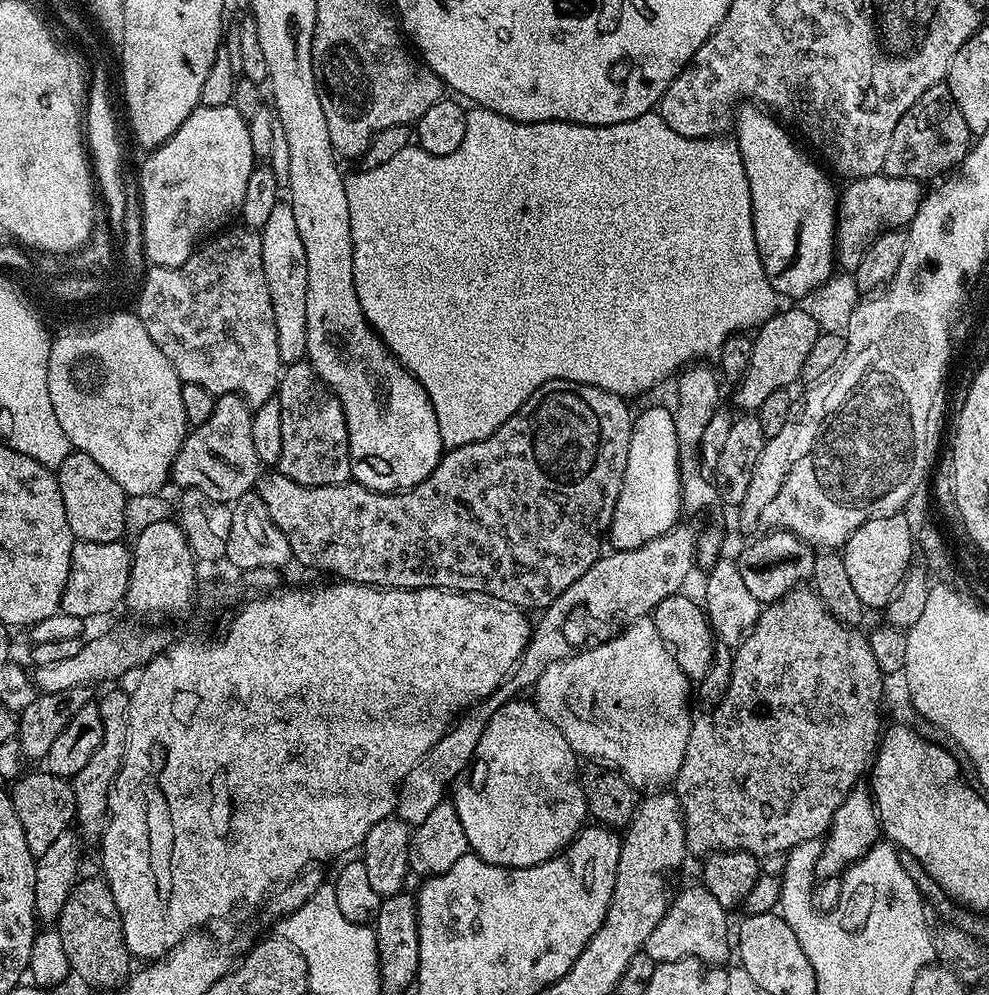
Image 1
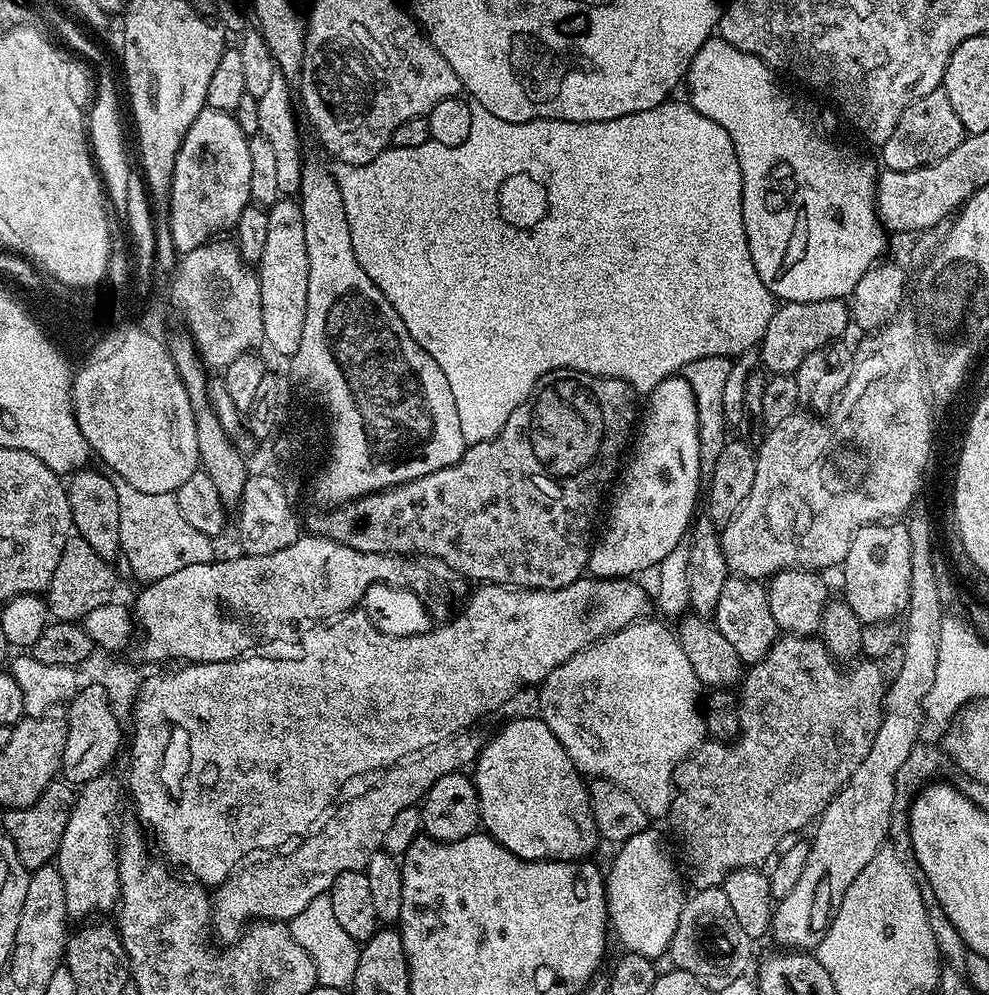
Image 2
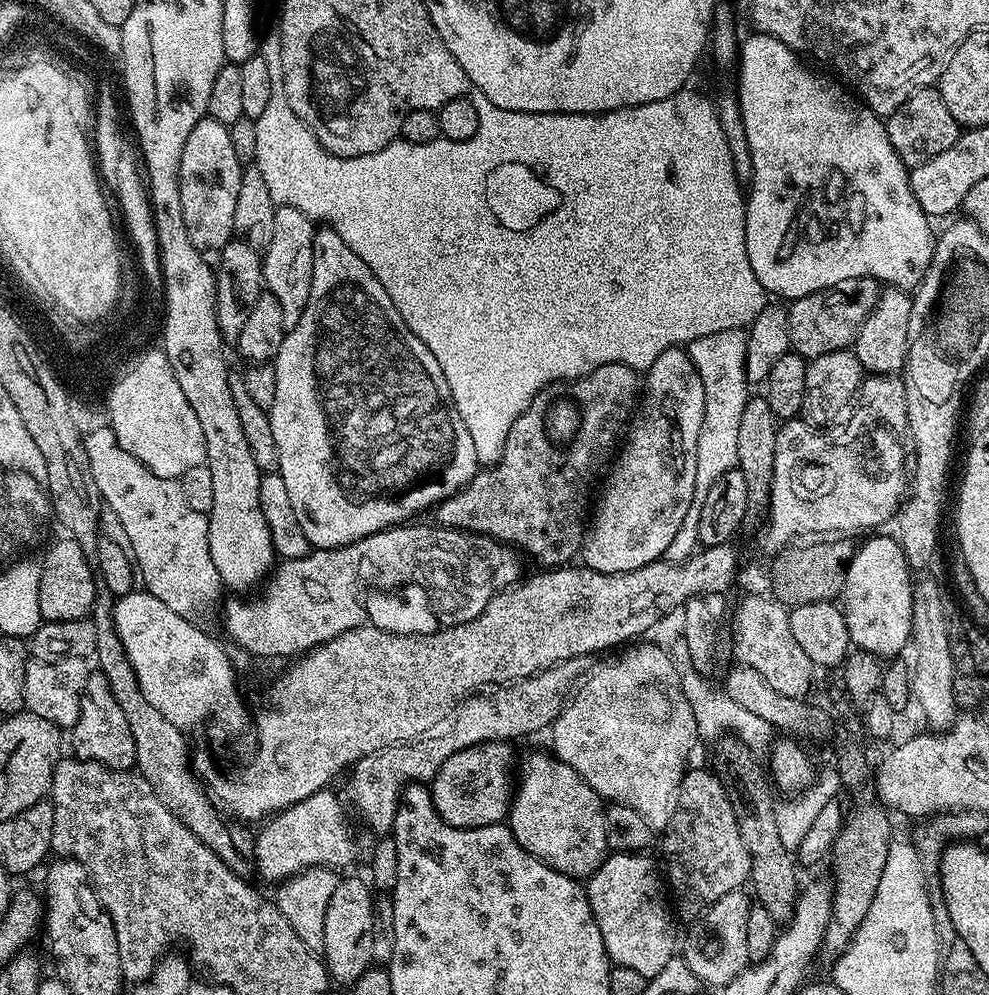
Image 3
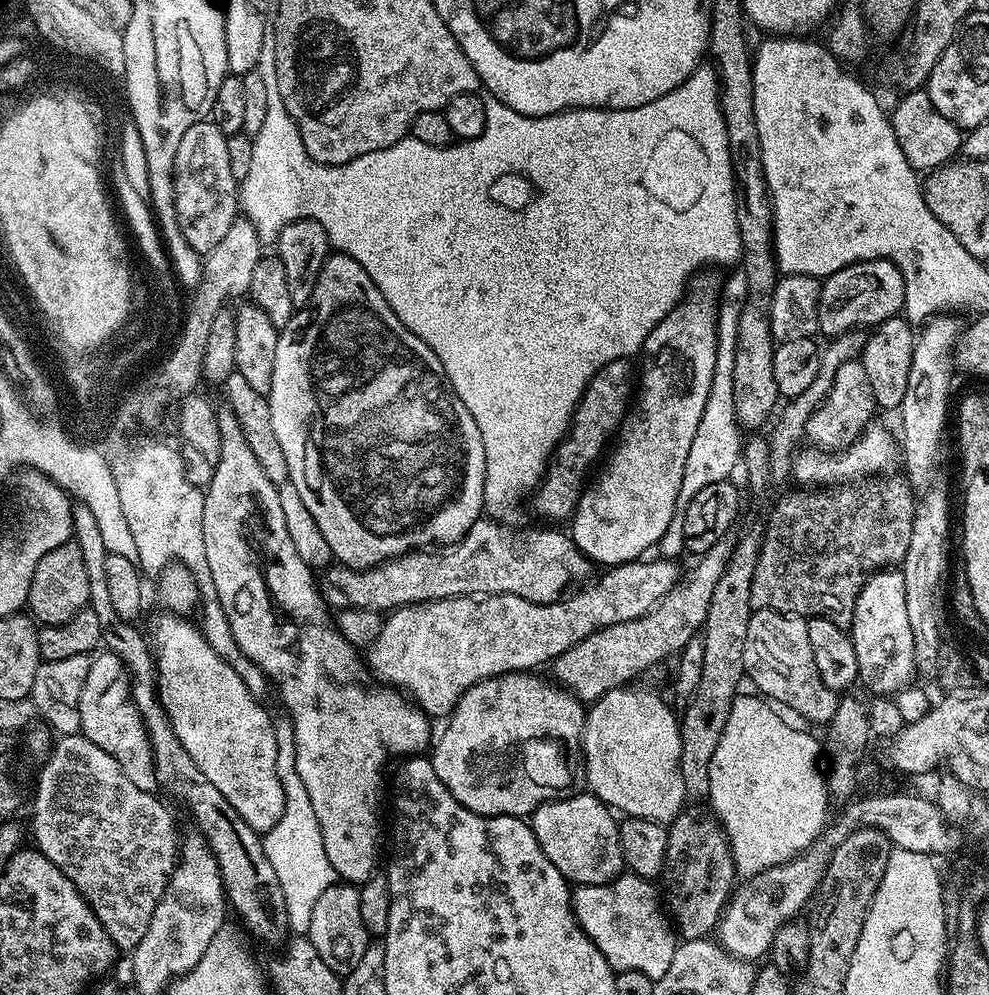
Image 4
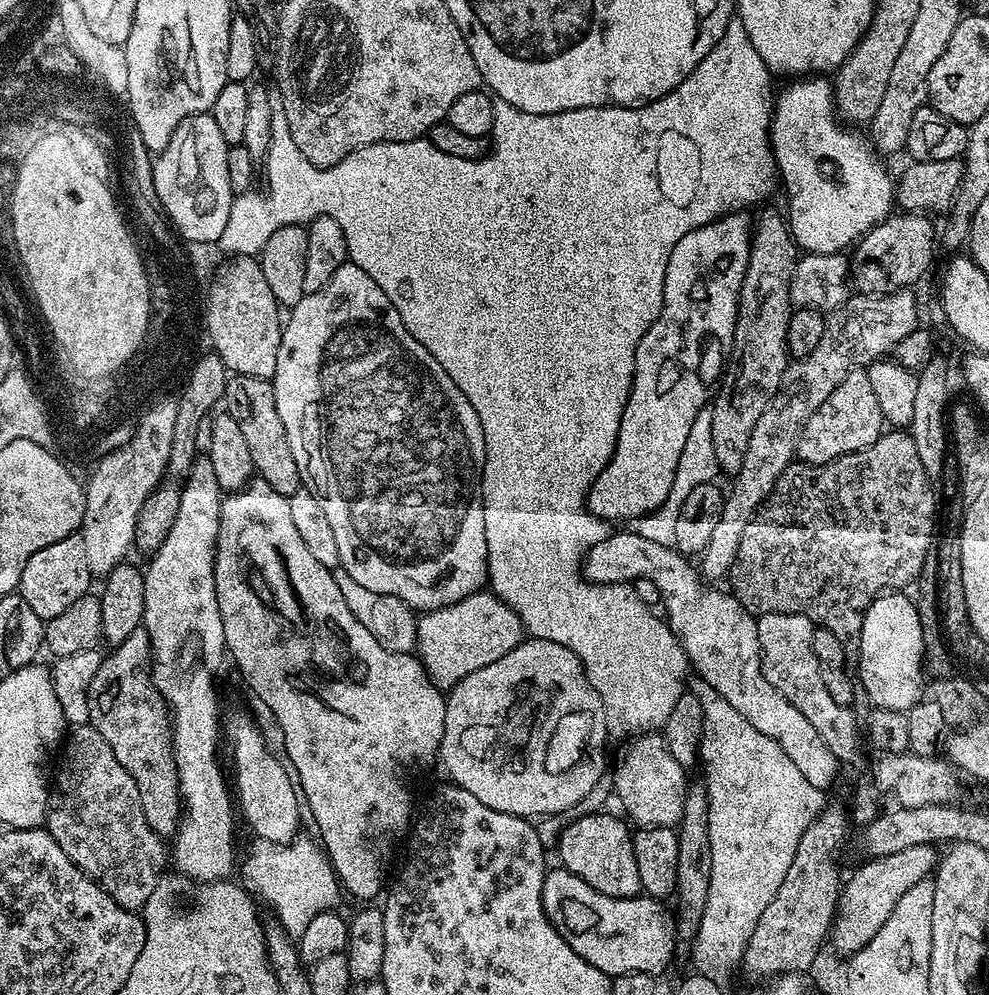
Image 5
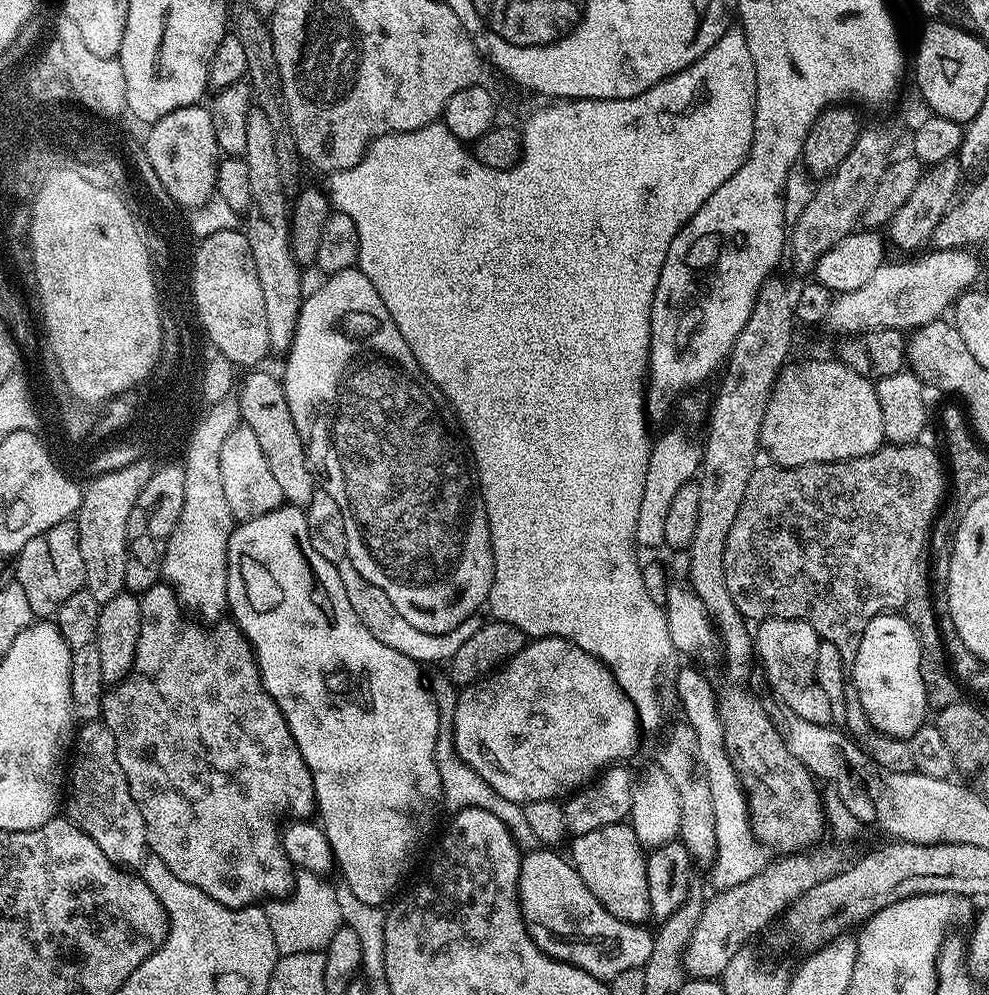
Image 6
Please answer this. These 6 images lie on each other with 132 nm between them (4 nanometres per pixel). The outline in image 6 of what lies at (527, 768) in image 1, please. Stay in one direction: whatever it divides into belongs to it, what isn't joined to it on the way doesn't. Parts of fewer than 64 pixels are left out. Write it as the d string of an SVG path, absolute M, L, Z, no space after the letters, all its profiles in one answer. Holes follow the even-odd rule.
M631 823L607 824L590 834L582 834L571 841L572 865L578 870L582 882L598 898L598 902L614 918L629 920L631 924L644 924L651 917L650 890L646 883L646 849L638 842Z

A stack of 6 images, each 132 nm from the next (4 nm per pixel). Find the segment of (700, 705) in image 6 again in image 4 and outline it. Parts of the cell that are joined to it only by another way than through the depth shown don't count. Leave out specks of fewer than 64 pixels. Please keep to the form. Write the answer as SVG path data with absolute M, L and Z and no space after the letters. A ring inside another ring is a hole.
M756 694L744 695L737 695L736 701L730 706L726 730L722 730L722 738L718 738L718 747L714 749L714 758L710 758L708 795L713 808L711 811L724 829L724 837L728 839L734 858L736 875L740 878L757 876L759 872L799 856L820 837L830 820L830 797L826 772L822 767L821 741L819 744L810 733L787 724L767 699Z

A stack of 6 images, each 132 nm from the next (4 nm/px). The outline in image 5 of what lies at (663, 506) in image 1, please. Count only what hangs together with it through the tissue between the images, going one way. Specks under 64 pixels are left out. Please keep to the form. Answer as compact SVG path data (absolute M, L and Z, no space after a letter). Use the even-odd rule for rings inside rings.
M740 210L729 212L719 220L690 230L690 234L683 236L670 254L664 283L664 305L636 347L632 389L622 410L616 449L588 491L586 507L599 520L635 522L647 512L662 506L666 494L670 492L674 470L678 470L678 458L682 458L690 426L694 418L698 418L698 410L709 403L721 379L726 353L732 346L738 298L742 290L742 278L746 274L754 227L753 221L749 217L747 220L744 214Z

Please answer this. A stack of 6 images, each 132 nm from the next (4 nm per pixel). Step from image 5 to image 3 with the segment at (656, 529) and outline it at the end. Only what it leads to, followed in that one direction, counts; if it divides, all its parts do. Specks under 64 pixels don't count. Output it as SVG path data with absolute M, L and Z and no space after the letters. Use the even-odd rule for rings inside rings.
M731 328L718 330L718 334L706 334L706 338L694 338L686 345L688 357L694 362L694 370L698 370L698 378L702 378L704 417L702 430L698 430L694 498L690 502L690 510L686 510L686 518L682 518L682 526L678 526L674 539L663 554L663 559L672 564L680 564L696 555L700 544L698 518L702 518L706 494L710 494L710 486L714 486L714 482L735 468L738 462L738 426L742 423L742 410L746 410L750 395L746 372L747 338L745 329Z

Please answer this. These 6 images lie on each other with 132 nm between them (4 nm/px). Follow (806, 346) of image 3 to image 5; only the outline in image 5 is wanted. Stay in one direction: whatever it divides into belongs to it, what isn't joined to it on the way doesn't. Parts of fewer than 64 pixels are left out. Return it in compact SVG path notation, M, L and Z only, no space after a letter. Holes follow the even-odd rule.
M898 212L856 241L850 252L850 284L865 296L888 295L911 287L928 270L936 246L936 228L923 213Z

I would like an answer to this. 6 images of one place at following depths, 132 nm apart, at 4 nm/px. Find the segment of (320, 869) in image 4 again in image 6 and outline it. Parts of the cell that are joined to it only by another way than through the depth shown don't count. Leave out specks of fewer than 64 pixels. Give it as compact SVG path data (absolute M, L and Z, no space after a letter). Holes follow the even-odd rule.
M301 871L295 877L287 896L267 901L263 905L266 922L270 922L270 934L274 934L274 946L280 956L303 952L324 952L330 938L342 926L342 913L338 910L333 885L323 876Z

